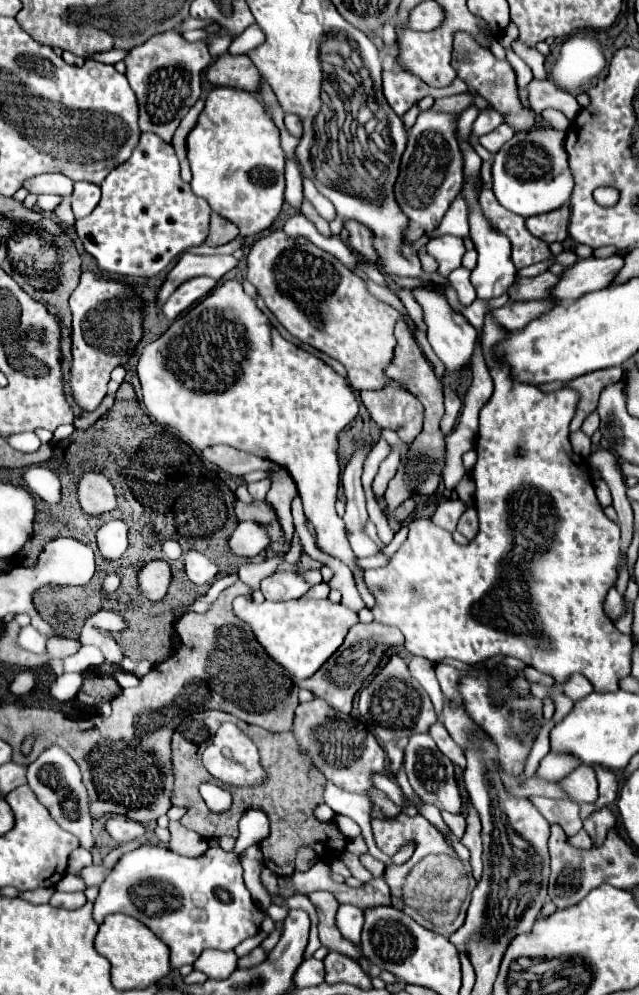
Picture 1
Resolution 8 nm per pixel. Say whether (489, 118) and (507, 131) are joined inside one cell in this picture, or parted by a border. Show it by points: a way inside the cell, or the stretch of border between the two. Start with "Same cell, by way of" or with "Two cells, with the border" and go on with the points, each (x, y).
Two cells, with the border (477, 140), (480, 139), (480, 137), (483, 137), (485, 134), (492, 132), (493, 130), (495, 130), (495, 128), (501, 126), (501, 124), (506, 123)

